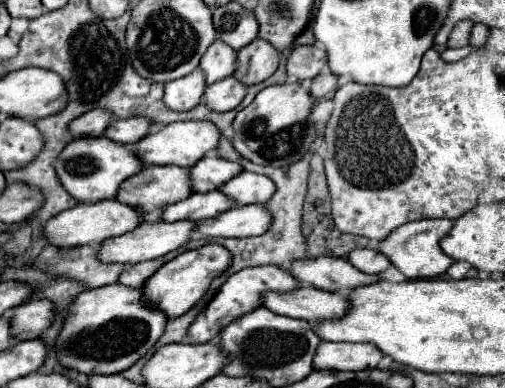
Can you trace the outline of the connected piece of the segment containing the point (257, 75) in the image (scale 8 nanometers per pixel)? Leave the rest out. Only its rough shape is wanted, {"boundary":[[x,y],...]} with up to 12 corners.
{"boundary":[[256,38],[238,52],[234,78],[246,86],[276,72],[280,56]]}

